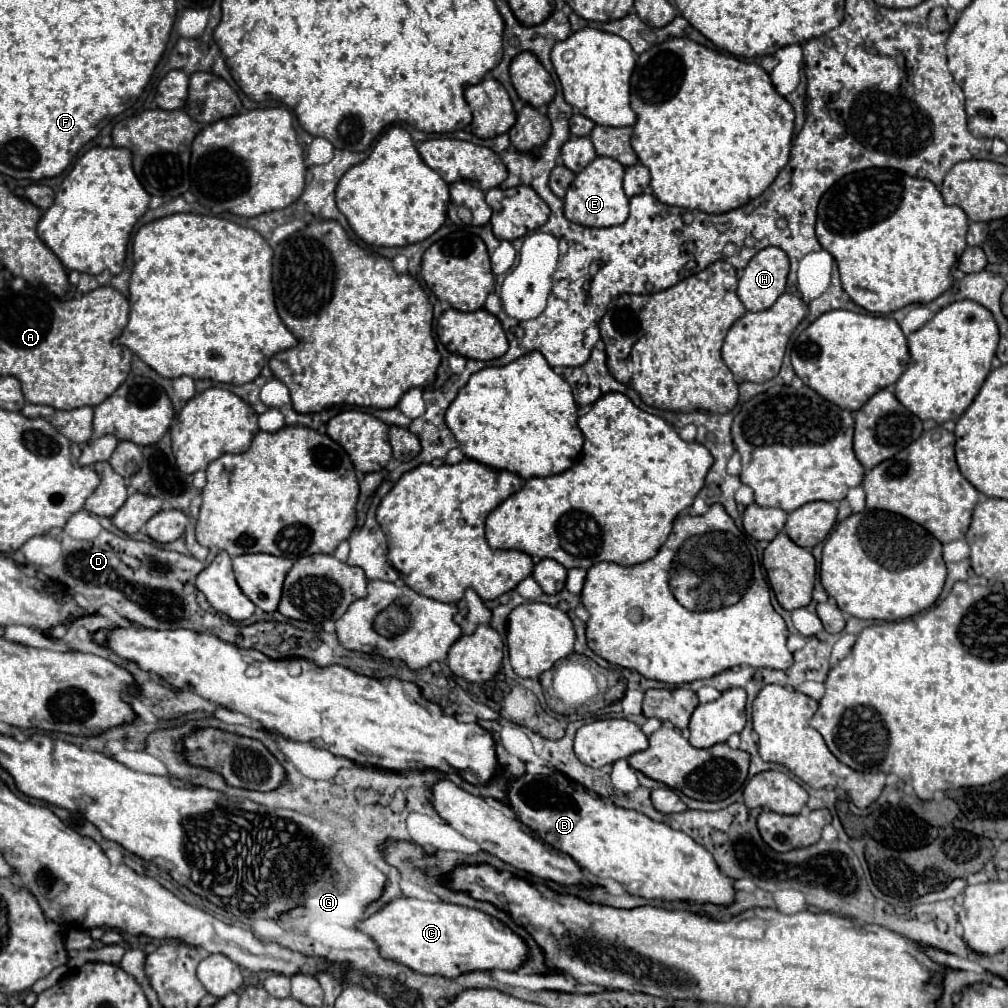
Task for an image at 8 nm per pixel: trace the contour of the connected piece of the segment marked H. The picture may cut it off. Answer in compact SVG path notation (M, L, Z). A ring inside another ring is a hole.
M765 247L743 269L737 295L747 311L769 309L785 291L789 259L779 247Z

